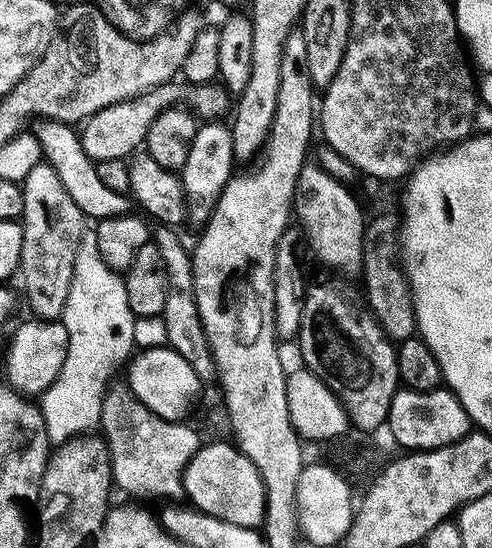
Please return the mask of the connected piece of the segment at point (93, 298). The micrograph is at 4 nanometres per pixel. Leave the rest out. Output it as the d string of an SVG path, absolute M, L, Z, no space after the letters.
M83 235L80 254L76 254L76 274L72 278L72 294L68 294L68 306L64 323L70 339L68 358L64 362L64 370L60 370L60 378L40 398L40 407L46 433L53 445L59 446L80 435L93 431L96 421L102 415L103 398L107 388L111 387L110 368L117 364L125 365L135 355L136 324L126 290L125 279L119 273L112 271L108 262L100 258L100 246L97 235Z

